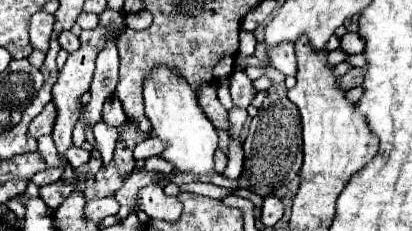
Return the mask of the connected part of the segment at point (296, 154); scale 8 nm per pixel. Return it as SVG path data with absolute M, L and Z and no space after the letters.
M278 99L270 107L260 109L256 117L252 117L250 133L244 141L244 171L238 179L236 189L222 187L222 197L232 195L236 191L252 191L260 197L266 195L278 195L282 197L278 189L284 185L290 185L294 179L298 179L300 167L302 167L302 121L298 115L298 107L290 99Z

